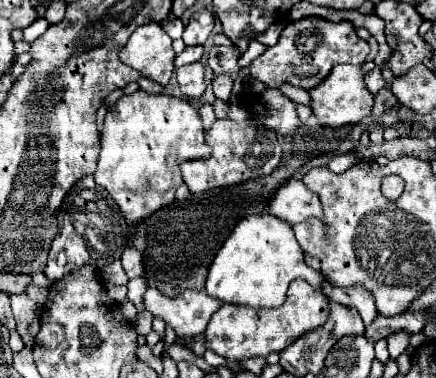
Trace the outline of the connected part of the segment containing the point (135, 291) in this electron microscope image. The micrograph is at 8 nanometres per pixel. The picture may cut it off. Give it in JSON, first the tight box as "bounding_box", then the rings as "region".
{"bounding_box":[128,280,146,312],"region":[[[130,280],[128,282],[128,300],[138,308],[138,312],[144,310],[144,304],[142,304],[144,290],[146,290],[146,280]]]}

